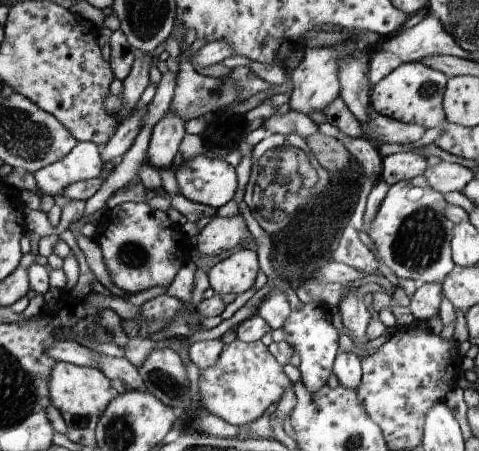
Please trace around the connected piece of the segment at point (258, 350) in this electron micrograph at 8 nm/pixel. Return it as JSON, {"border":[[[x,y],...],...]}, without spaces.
{"border":[[[261,340],[252,343],[234,342],[225,345],[215,362],[198,372],[200,406],[209,414],[234,426],[256,421],[274,402],[278,402],[293,384],[282,366],[270,354]]]}

